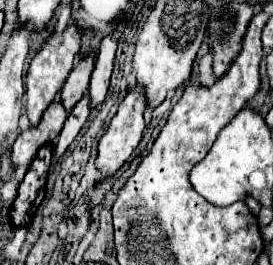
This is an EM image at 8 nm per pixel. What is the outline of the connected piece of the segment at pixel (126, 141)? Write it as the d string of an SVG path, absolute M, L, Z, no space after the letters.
M135 86L119 104L107 132L99 140L97 168L101 170L103 178L113 176L141 142L145 130L145 110L147 98L143 98L143 90Z

